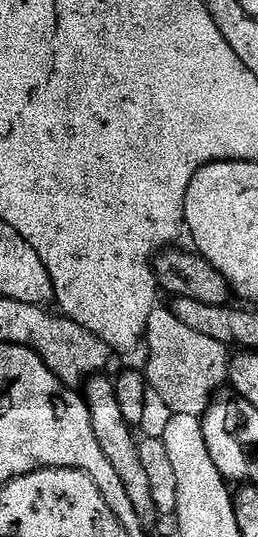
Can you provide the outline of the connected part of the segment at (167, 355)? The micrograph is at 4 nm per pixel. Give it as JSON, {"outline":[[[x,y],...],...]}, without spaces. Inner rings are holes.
{"outline":[[[157,309],[150,317],[146,347],[152,350],[151,386],[160,391],[166,405],[177,416],[202,417],[212,406],[215,391],[229,382],[229,348],[178,321],[171,309]]]}

